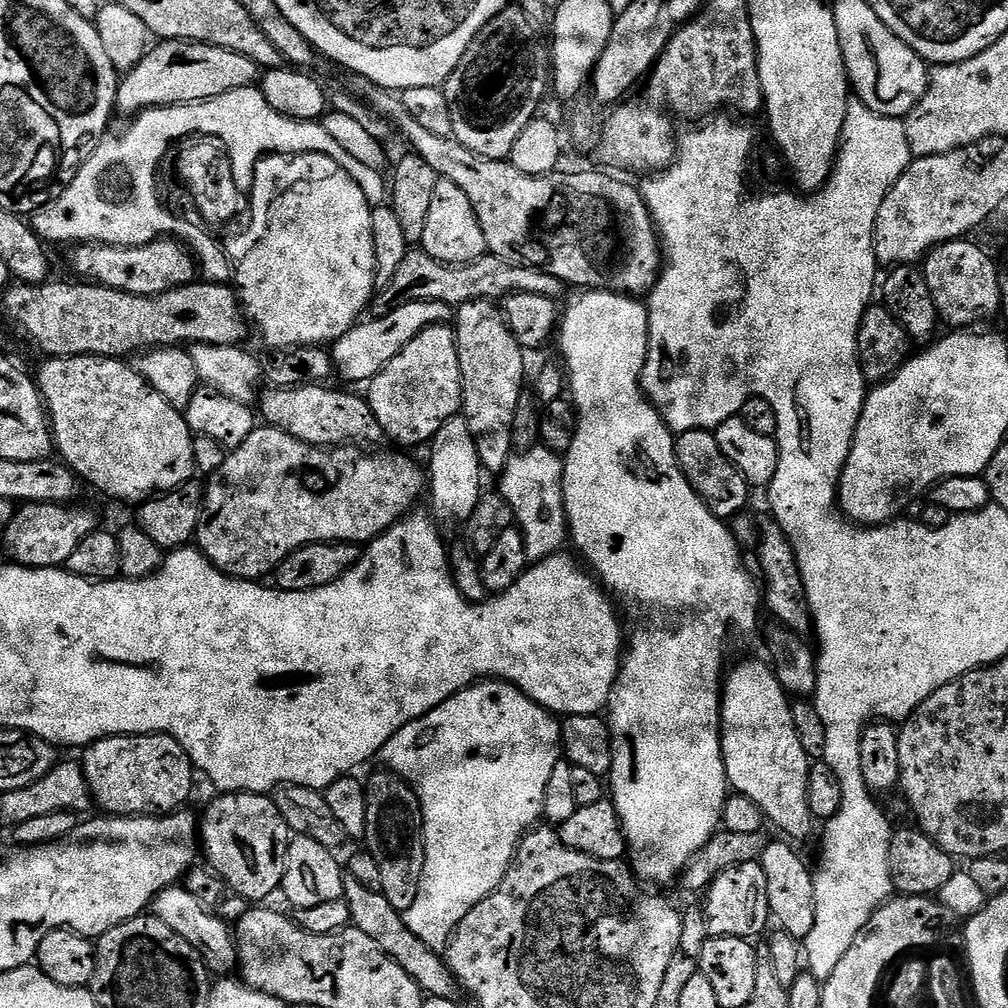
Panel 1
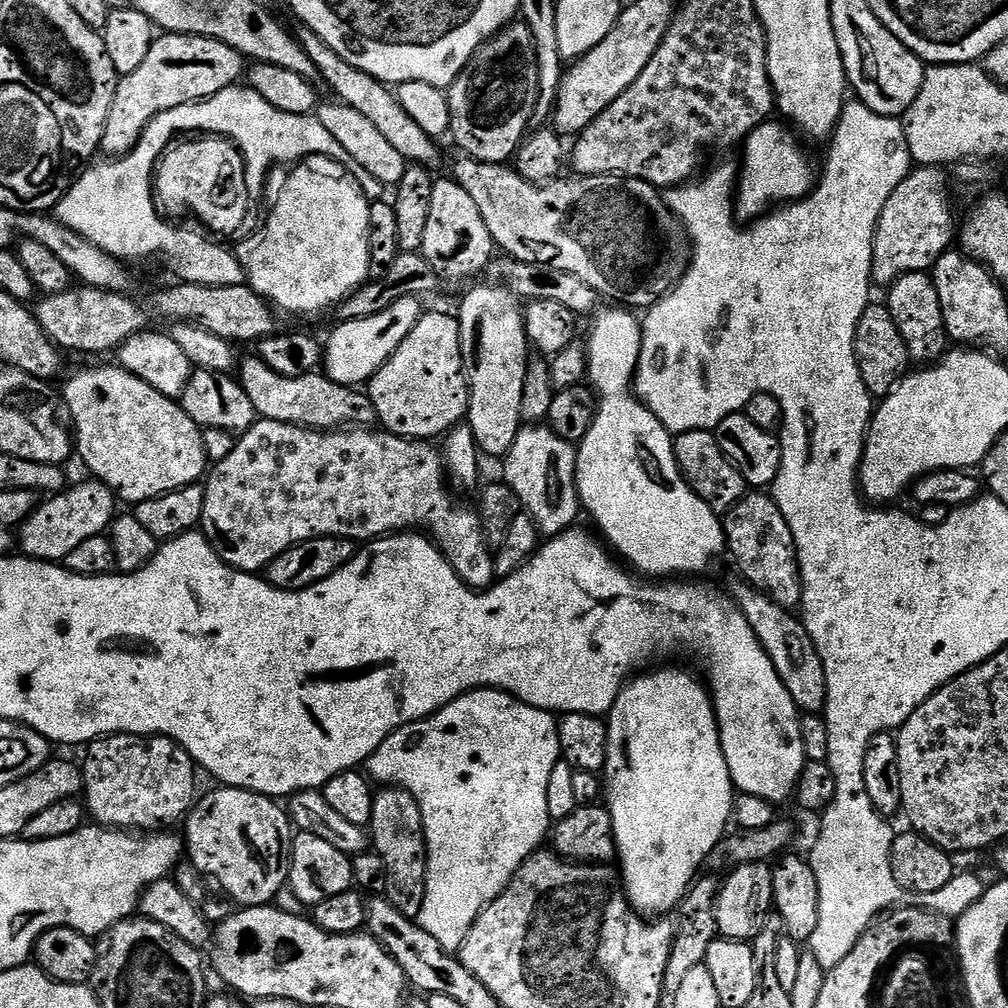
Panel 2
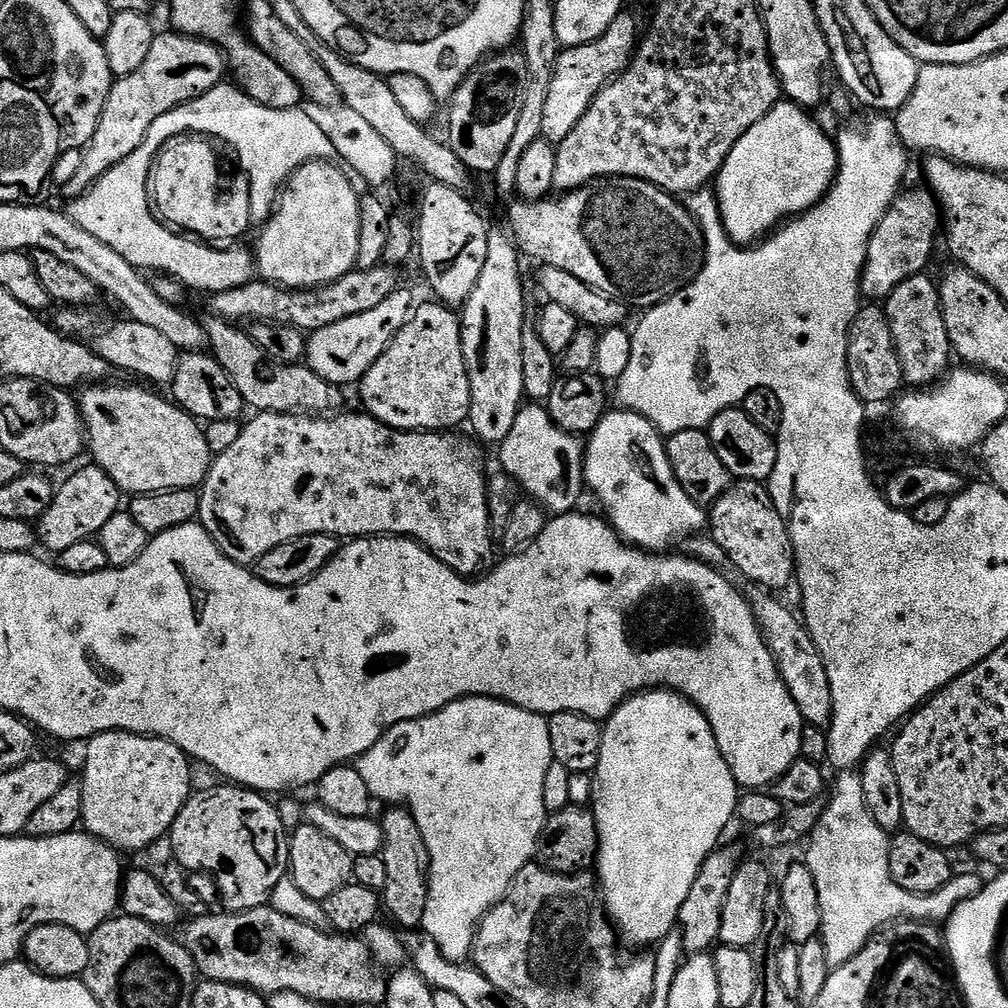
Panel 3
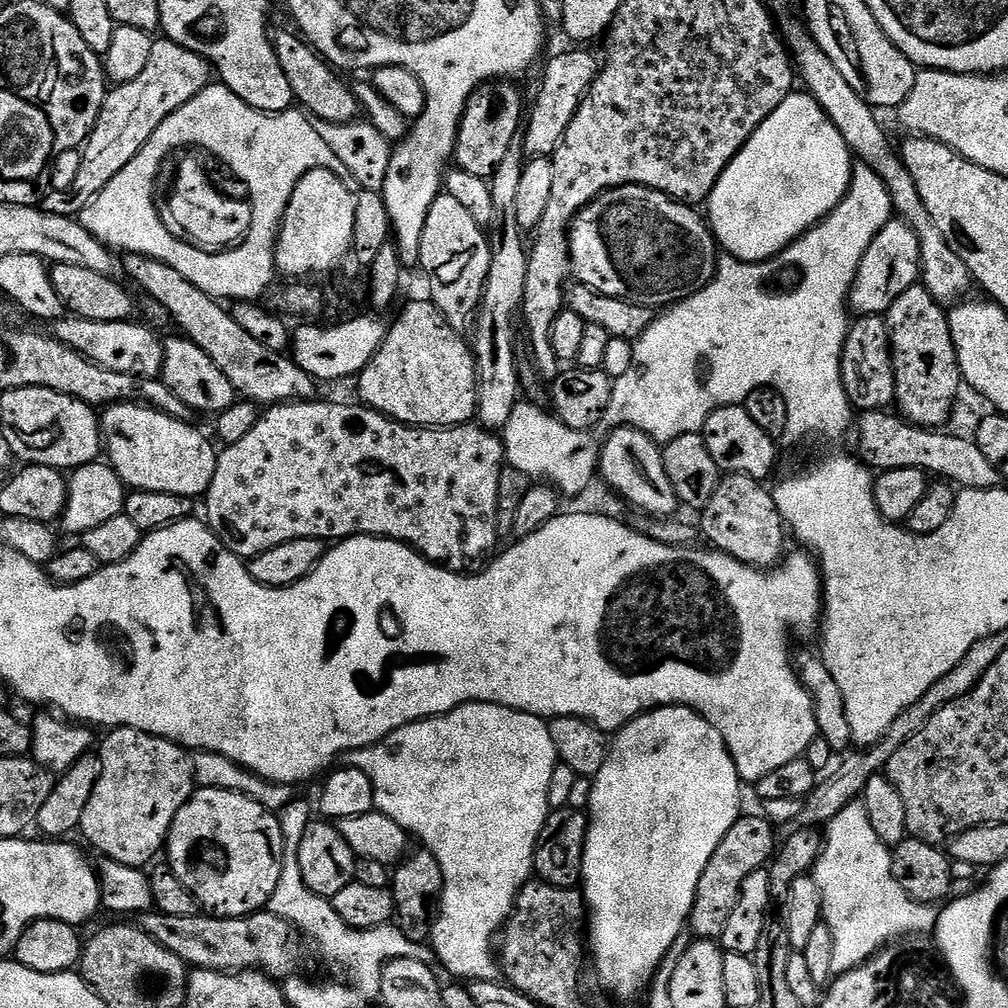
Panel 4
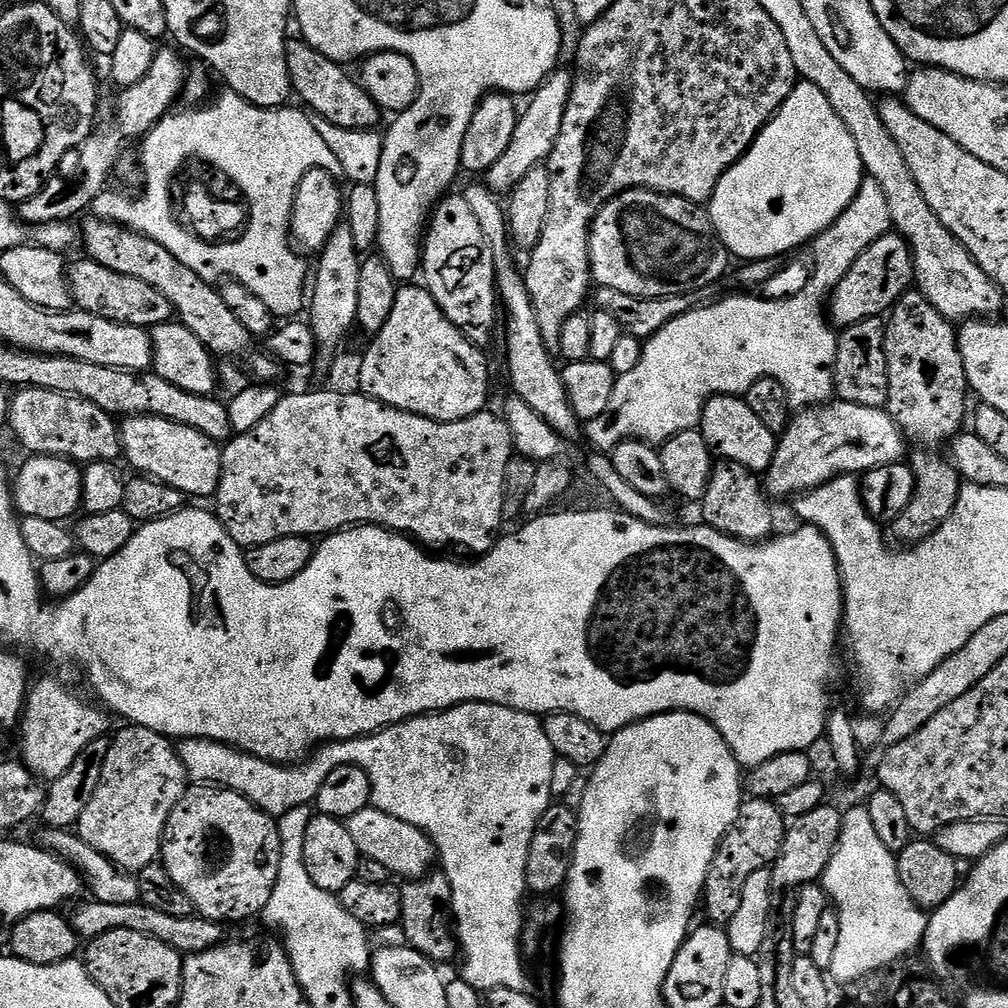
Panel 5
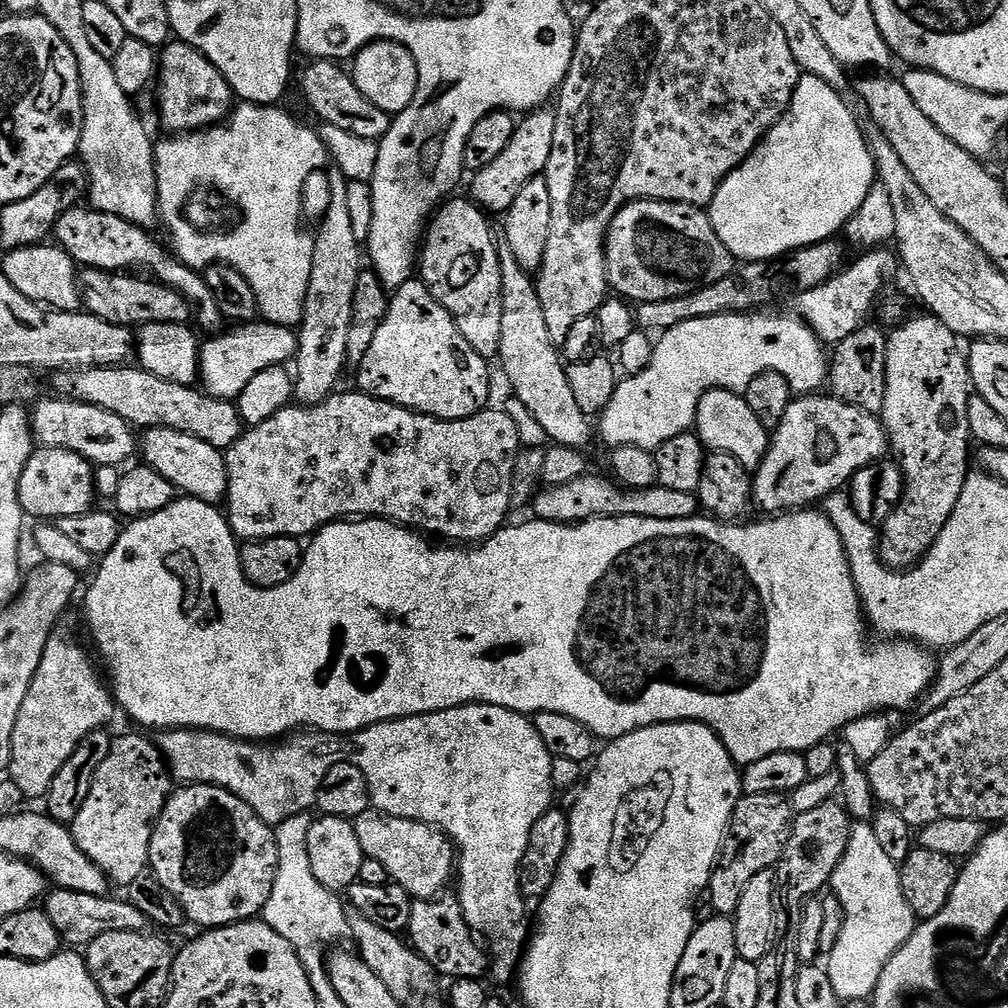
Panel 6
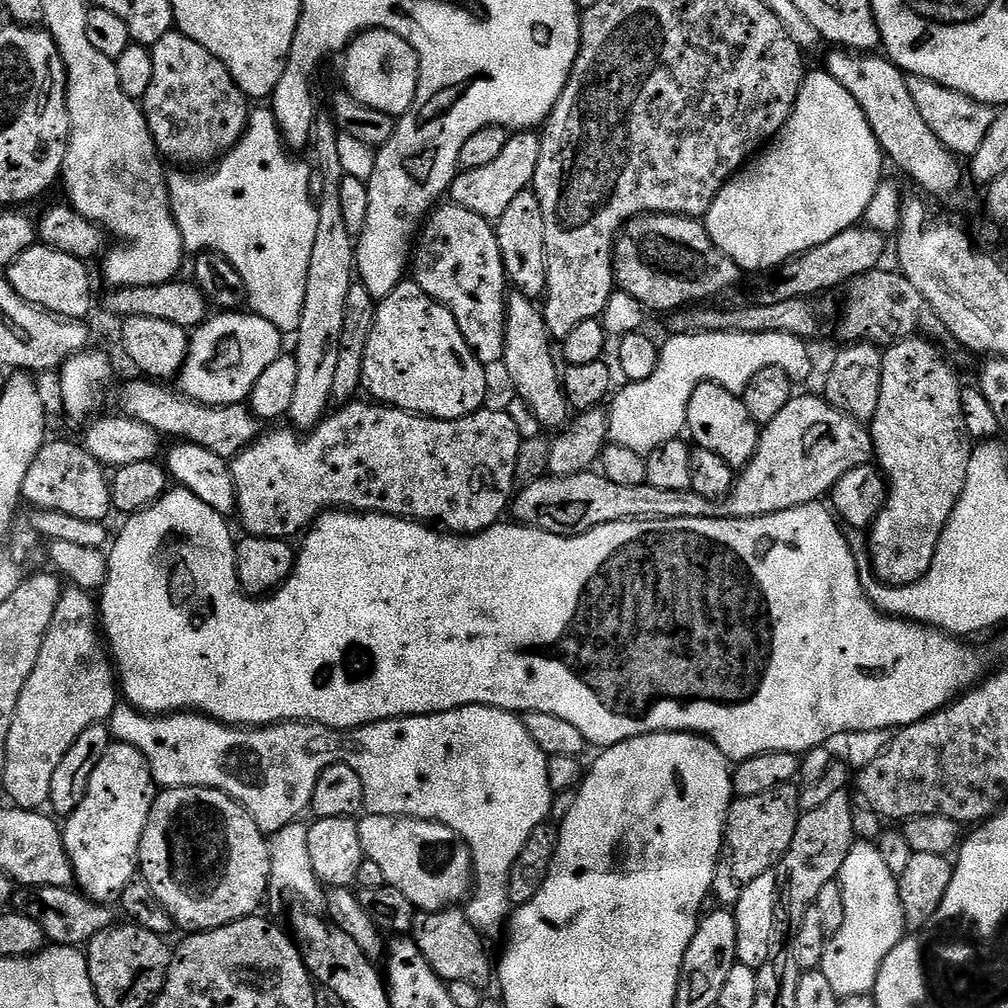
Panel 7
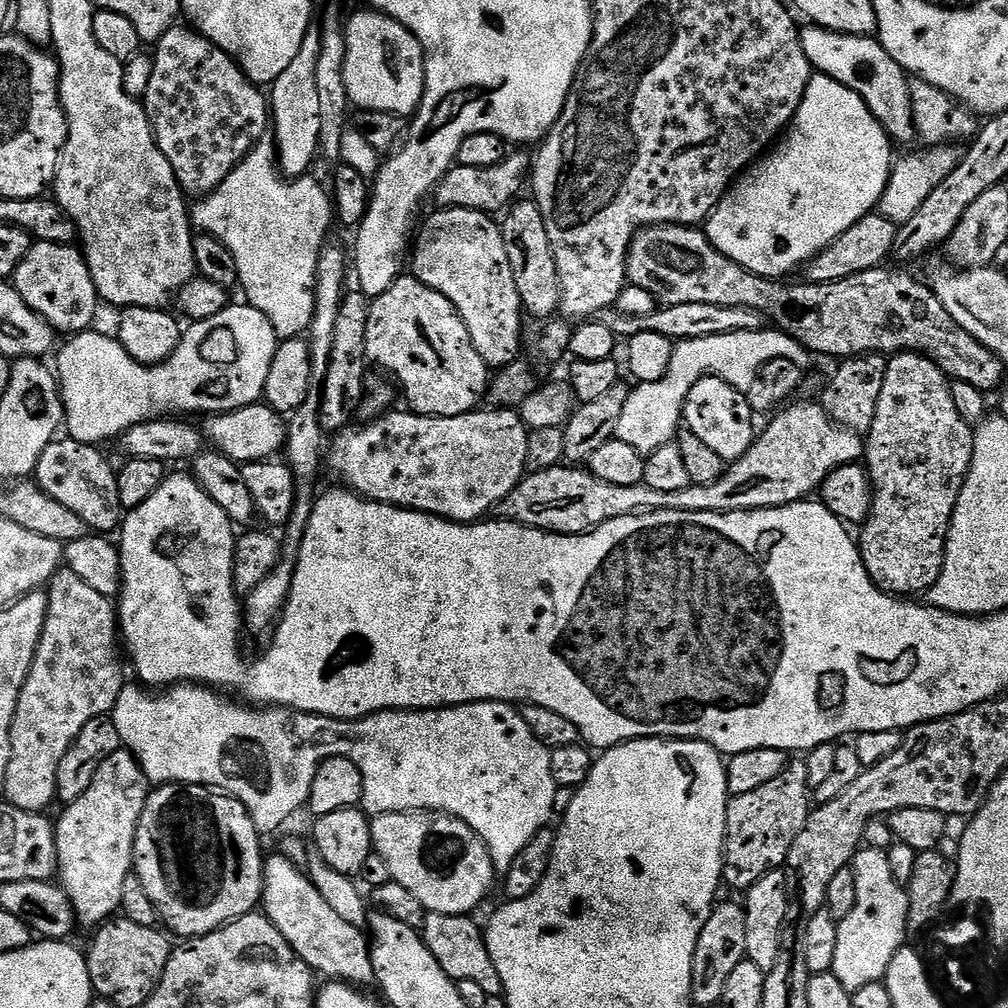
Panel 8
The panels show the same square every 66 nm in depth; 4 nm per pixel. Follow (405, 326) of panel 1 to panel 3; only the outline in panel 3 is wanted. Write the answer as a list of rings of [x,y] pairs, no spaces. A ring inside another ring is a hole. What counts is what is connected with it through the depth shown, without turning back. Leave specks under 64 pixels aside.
[[[407,287],[397,288],[386,302],[380,303],[374,310],[367,314],[354,314],[354,318],[342,318],[342,322],[334,322],[334,326],[322,326],[322,330],[311,333],[306,340],[306,364],[307,367],[318,374],[328,384],[345,386],[355,385],[382,358],[382,354],[390,346],[390,342],[406,326],[408,317],[414,311],[412,296],[406,290]]]

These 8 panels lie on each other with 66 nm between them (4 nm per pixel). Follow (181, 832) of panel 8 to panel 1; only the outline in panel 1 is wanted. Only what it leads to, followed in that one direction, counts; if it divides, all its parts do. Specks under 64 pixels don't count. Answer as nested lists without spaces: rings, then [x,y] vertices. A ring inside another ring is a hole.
[[[229,792],[217,795],[217,800],[204,812],[204,820],[198,826],[198,836],[202,841],[202,852],[208,855],[207,863],[225,880],[235,895],[247,902],[264,902],[267,896],[277,895],[286,874],[286,854],[290,829],[288,823],[278,814],[275,799],[268,794],[254,792]]]

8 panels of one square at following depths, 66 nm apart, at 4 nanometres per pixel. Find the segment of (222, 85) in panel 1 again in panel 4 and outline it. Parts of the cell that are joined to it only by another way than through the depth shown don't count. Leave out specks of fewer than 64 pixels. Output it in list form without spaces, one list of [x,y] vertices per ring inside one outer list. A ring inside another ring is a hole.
[[[167,38],[157,39],[142,74],[138,74],[138,78],[133,78],[131,82],[115,85],[105,95],[96,124],[88,133],[88,139],[79,153],[81,156],[80,165],[76,168],[76,180],[49,196],[47,193],[42,200],[44,211],[79,217],[83,208],[96,201],[96,196],[106,186],[106,182],[110,182],[110,178],[114,178],[118,170],[123,170],[130,163],[130,158],[134,158],[134,154],[138,154],[138,150],[150,142],[154,130],[158,130],[158,126],[162,126],[162,122],[170,118],[174,110],[186,106],[190,98],[207,88],[213,76],[212,65],[194,50],[178,46]]]

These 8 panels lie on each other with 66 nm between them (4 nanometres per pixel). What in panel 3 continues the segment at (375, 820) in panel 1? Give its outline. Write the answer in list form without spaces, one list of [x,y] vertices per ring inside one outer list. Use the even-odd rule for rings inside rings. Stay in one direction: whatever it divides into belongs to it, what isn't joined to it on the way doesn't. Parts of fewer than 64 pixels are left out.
[[[392,806],[385,812],[388,813],[380,820],[385,842],[382,855],[386,862],[386,886],[382,893],[382,908],[387,915],[389,912],[404,930],[416,930],[424,923],[430,854],[426,850],[422,830],[418,830],[418,822],[414,822],[407,808]]]

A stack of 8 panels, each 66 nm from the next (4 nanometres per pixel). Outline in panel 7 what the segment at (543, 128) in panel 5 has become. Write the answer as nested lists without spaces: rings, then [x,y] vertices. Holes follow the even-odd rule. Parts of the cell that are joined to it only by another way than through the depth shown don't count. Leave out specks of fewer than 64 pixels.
[[[520,130],[509,135],[506,150],[494,158],[487,166],[478,166],[478,170],[460,170],[452,180],[450,189],[451,203],[462,206],[483,220],[495,222],[506,214],[510,202],[518,198],[518,194],[532,188],[532,179],[538,170],[538,156],[542,154],[541,133],[536,130]]]

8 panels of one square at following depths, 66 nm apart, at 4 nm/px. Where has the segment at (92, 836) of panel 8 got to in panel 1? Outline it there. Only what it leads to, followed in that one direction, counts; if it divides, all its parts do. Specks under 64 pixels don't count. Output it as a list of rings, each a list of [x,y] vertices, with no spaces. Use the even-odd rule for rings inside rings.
[[[153,734],[150,736],[104,736],[100,740],[95,740],[94,743],[87,745],[86,751],[88,752],[82,757],[82,763],[84,765],[84,773],[88,779],[88,785],[92,791],[92,798],[95,807],[104,814],[111,814],[114,816],[163,816],[165,814],[171,814],[179,812],[185,807],[184,804],[192,796],[192,776],[194,777],[194,769],[192,767],[192,760],[186,754],[186,750],[182,750],[182,746],[174,738],[169,736],[161,736],[159,734]]]

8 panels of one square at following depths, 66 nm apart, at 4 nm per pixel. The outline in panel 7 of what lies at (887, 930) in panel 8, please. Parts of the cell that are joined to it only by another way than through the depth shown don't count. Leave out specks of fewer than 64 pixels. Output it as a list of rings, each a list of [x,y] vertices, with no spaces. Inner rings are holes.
[[[857,842],[853,844],[850,854],[846,854],[846,862],[842,866],[838,883],[846,902],[846,918],[842,922],[842,930],[831,933],[819,971],[826,974],[830,986],[839,996],[866,996],[876,987],[878,970],[882,970],[882,962],[891,956],[894,946],[905,939],[904,911],[900,897],[900,881],[886,866],[879,847],[872,842]]]

